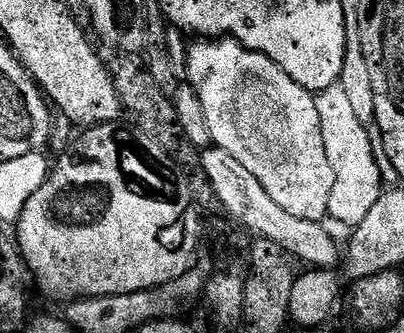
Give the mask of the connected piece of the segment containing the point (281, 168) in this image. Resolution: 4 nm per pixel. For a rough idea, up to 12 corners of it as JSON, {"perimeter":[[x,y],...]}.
{"perimeter":[[232,38],[190,43],[213,144],[324,221],[316,95]]}

